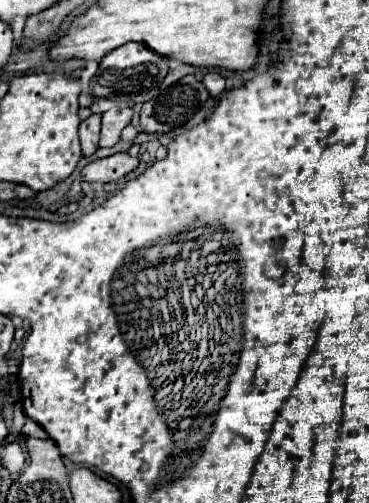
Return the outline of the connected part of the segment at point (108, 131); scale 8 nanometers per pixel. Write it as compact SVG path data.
M129 107L109 109L103 113L103 129L101 129L101 147L113 147L121 139L121 131L131 123L133 111Z

